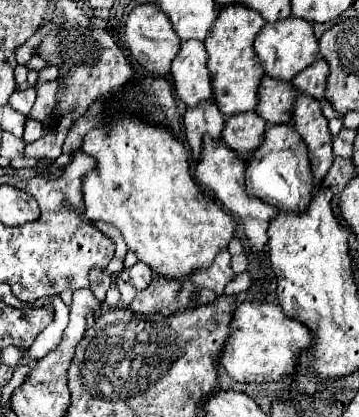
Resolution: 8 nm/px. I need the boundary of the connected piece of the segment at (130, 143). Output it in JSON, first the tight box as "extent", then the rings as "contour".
{"extent":[81,117,237,281],"contour":[[[117,117],[111,119],[107,127],[107,133],[97,127],[83,139],[81,149],[93,155],[99,163],[97,169],[83,179],[85,215],[91,221],[103,221],[117,227],[129,251],[133,251],[139,261],[149,265],[151,271],[165,277],[167,281],[185,279],[199,269],[207,269],[217,253],[233,239],[237,223],[211,197],[201,193],[191,175],[189,153],[183,143],[173,135],[167,135],[167,131],[161,127],[147,127],[141,119]]]}

